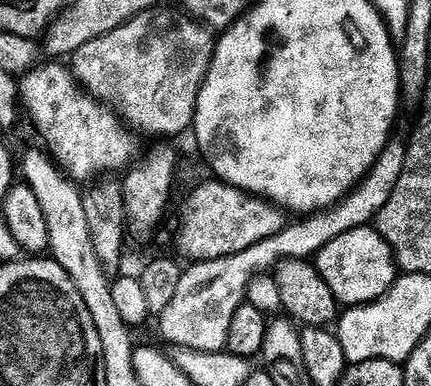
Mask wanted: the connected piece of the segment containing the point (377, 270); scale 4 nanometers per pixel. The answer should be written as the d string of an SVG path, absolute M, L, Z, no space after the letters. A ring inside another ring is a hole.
M370 225L344 234L336 233L334 237L332 242L331 239L324 241L317 255L317 269L323 284L329 286L335 300L344 307L366 306L369 302L376 302L396 280L395 253L379 235L378 229Z

